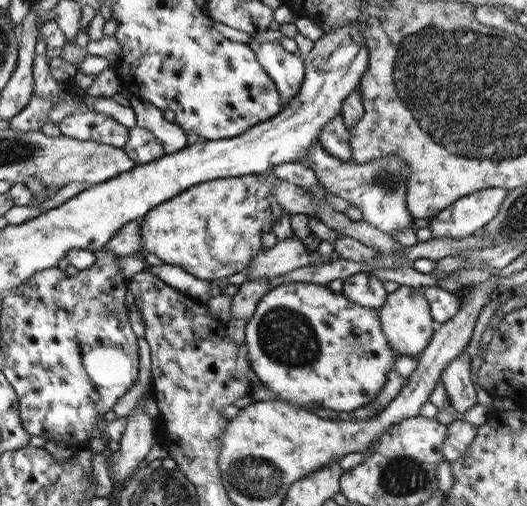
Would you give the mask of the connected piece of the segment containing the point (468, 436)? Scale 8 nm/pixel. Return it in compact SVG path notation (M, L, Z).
M463 420L451 421L446 426L446 435L441 445L441 454L445 461L453 463L463 457L465 449L473 441L476 427Z

